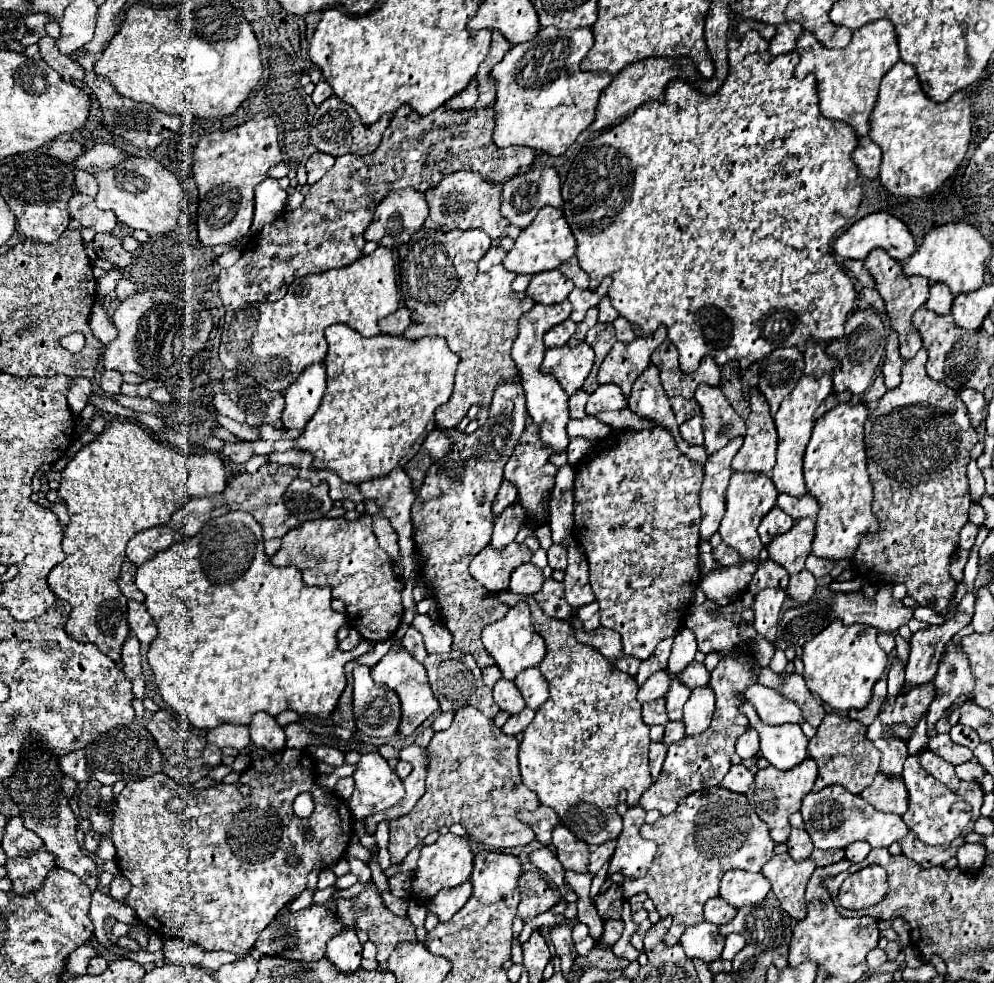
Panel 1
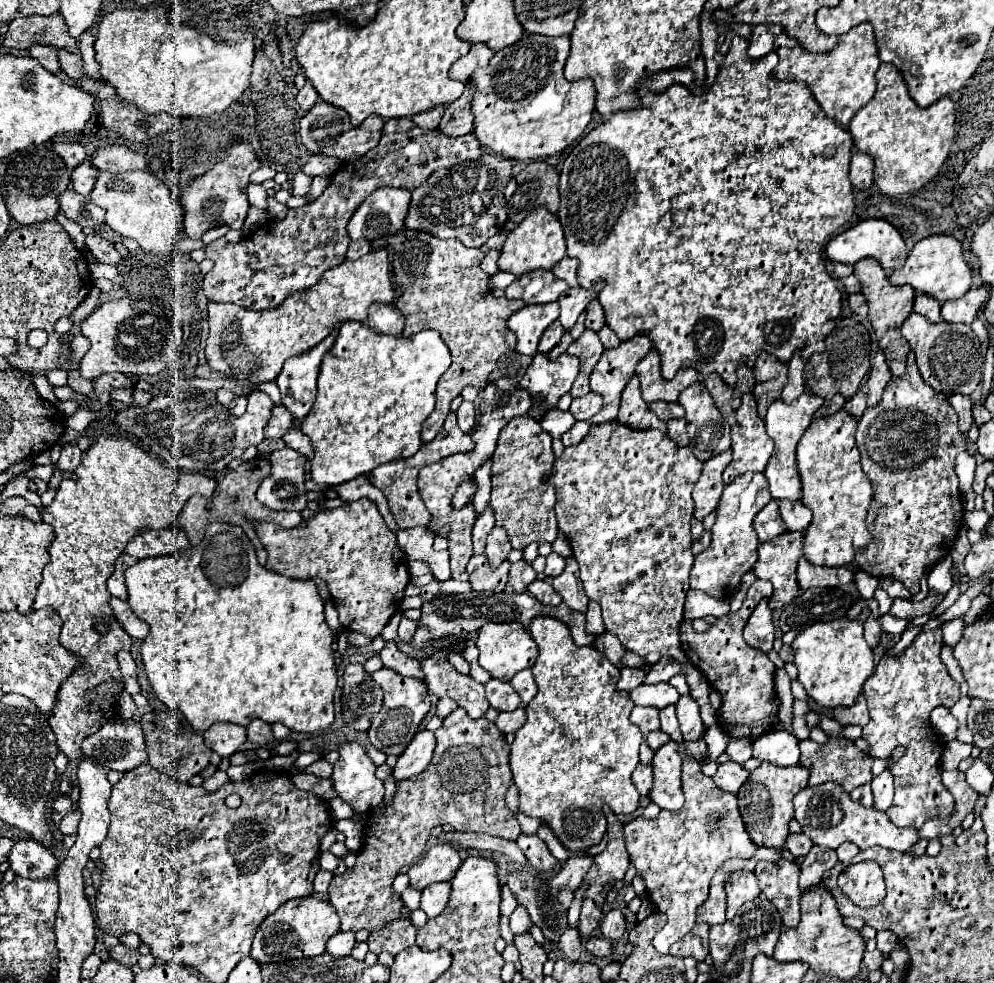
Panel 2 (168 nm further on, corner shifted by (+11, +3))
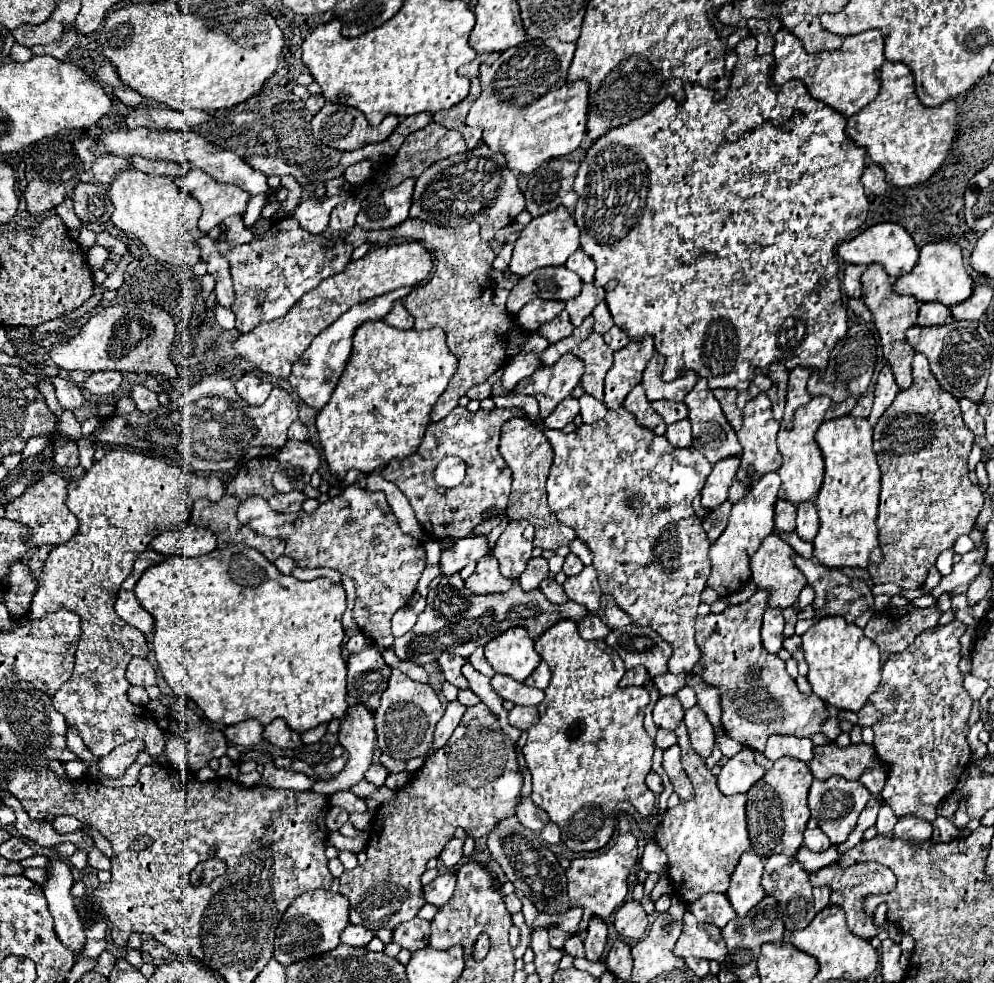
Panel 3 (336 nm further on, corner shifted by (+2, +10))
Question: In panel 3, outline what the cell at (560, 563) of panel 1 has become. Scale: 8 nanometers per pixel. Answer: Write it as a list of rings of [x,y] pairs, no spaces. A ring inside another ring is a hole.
[[[569,554],[569,556],[565,558],[563,572],[565,572],[567,576],[575,576],[575,574],[579,574],[583,568],[585,568],[585,564],[583,564],[575,554]]]

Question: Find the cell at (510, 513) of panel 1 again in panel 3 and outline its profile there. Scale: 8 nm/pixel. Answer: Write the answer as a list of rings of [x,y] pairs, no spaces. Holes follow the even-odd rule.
[[[511,520],[499,536],[493,556],[499,562],[499,570],[505,578],[517,580],[525,570],[533,552],[533,524],[527,520]]]

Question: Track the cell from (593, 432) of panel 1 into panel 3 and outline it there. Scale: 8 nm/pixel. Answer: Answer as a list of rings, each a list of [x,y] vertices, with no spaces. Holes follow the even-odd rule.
[[[565,398],[565,402],[561,402],[553,414],[549,414],[545,420],[543,420],[543,426],[549,428],[549,430],[561,430],[565,428],[569,422],[573,422],[573,418],[579,414],[579,402],[575,398]]]

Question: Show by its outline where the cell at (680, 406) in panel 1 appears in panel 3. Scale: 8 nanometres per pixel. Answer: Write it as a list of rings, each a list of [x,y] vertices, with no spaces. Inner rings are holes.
[[[657,400],[657,402],[651,402],[651,408],[653,408],[667,424],[673,424],[673,422],[679,422],[679,420],[687,418],[687,406],[685,406],[683,402]]]

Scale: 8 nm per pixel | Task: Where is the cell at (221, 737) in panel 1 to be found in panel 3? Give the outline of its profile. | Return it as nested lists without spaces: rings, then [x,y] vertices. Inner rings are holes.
[[[245,720],[239,724],[233,724],[225,730],[225,738],[243,748],[255,748],[263,740],[263,726],[257,720]]]

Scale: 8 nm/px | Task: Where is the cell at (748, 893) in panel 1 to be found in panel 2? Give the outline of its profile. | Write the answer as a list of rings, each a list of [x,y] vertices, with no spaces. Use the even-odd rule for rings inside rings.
[[[734,871],[724,883],[726,891],[726,919],[732,919],[736,911],[746,903],[760,895],[760,887],[756,875],[752,871]]]

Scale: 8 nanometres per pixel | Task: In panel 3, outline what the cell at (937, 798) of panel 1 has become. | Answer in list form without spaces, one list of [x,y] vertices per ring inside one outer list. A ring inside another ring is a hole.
[[[953,620],[947,626],[935,626],[921,632],[913,644],[907,646],[901,654],[891,654],[881,670],[881,684],[869,696],[869,702],[883,714],[881,722],[873,726],[875,732],[875,752],[883,764],[887,764],[887,782],[881,790],[881,800],[891,806],[897,818],[905,814],[917,814],[917,818],[925,818],[933,822],[937,818],[939,802],[949,796],[957,778],[965,772],[965,766],[971,762],[971,748],[967,742],[969,732],[969,714],[971,714],[971,696],[963,688],[963,674],[959,670],[961,660],[961,636],[965,634],[965,624]]]

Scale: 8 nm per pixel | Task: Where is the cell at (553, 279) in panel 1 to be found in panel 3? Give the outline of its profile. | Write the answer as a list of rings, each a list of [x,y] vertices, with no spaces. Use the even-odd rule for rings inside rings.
[[[565,266],[537,268],[535,272],[519,278],[505,306],[511,314],[517,314],[527,302],[535,298],[567,302],[581,292],[581,286],[583,286],[581,278],[575,272],[567,270]]]

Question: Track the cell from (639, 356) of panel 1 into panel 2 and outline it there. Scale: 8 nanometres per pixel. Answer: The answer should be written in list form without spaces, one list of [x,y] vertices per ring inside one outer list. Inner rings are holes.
[[[636,335],[628,341],[622,341],[622,345],[618,345],[616,349],[606,349],[596,365],[596,369],[590,375],[590,387],[594,393],[600,393],[604,397],[604,405],[600,409],[598,415],[594,415],[592,419],[588,419],[590,425],[598,425],[598,423],[608,423],[614,421],[618,415],[618,405],[620,405],[620,393],[626,387],[626,383],[630,381],[630,377],[634,375],[636,365],[640,363],[640,359],[652,349],[652,341],[648,339],[648,335]]]

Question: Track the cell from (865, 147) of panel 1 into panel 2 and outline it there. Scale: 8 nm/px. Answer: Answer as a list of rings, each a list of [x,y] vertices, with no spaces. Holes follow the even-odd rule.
[[[852,153],[850,159],[850,181],[854,187],[864,189],[872,185],[872,169],[874,169],[874,161],[870,157],[866,157],[866,153]]]

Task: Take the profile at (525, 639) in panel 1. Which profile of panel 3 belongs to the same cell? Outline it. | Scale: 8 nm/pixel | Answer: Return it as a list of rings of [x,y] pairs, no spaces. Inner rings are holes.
[[[511,628],[485,644],[485,658],[497,674],[523,682],[541,662],[525,628]]]

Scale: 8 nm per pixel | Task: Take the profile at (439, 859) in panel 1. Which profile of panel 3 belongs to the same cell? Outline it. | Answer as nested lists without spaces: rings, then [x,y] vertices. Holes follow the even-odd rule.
[[[453,838],[453,840],[443,848],[443,852],[441,852],[439,858],[443,860],[443,864],[445,864],[447,868],[455,868],[455,866],[461,862],[461,858],[463,858],[463,840]]]

